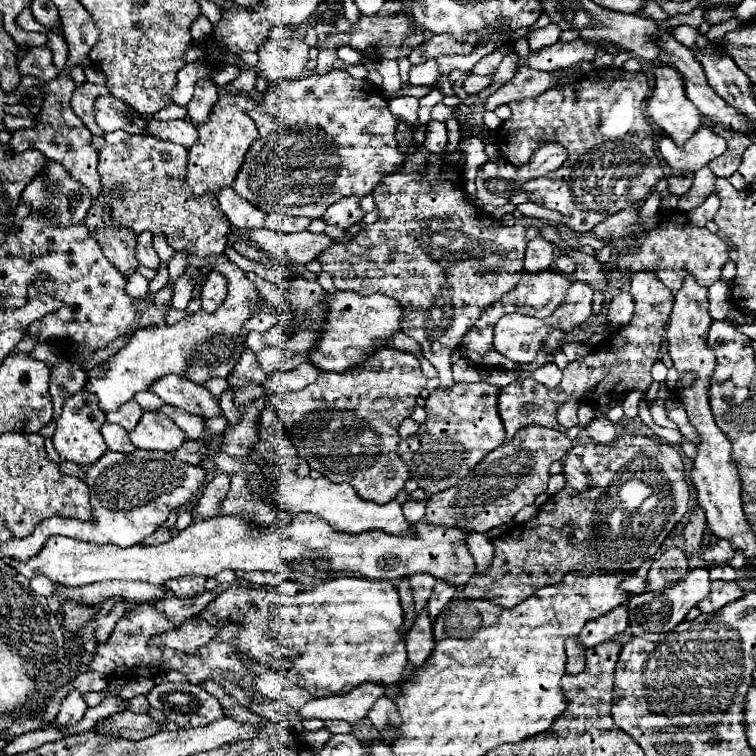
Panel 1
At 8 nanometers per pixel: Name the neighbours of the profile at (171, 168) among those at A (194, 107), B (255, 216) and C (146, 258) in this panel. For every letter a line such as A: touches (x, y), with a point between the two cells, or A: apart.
A: apart
B: touches (221, 208)
C: touches (145, 233)

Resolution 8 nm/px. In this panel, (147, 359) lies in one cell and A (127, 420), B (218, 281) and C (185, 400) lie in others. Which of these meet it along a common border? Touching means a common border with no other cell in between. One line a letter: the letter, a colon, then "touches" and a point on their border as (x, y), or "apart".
A: touches (120, 406)
B: touches (224, 296)
C: touches (177, 376)

